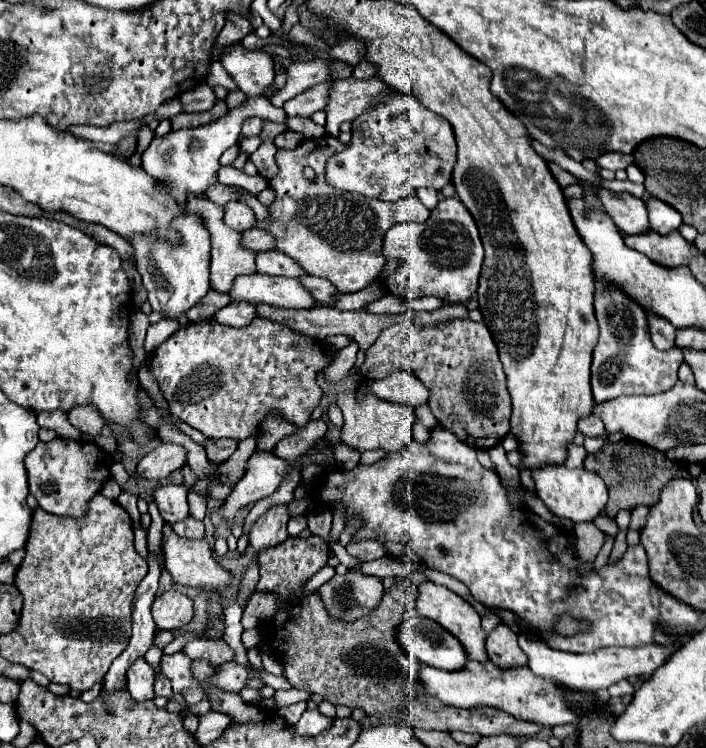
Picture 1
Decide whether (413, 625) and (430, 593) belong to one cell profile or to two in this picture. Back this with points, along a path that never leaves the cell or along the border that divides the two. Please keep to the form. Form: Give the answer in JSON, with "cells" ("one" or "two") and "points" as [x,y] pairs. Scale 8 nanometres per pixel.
{"cells":"two","points":[[416,614],[435,620],[446,628],[448,632],[456,636],[466,649],[469,661]]}

